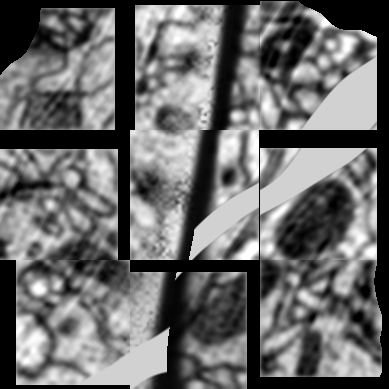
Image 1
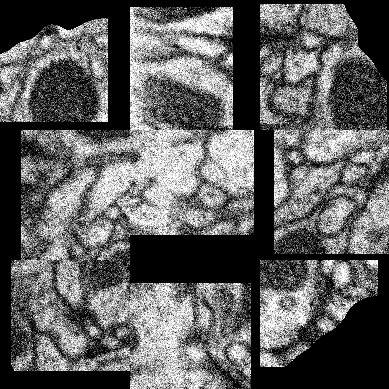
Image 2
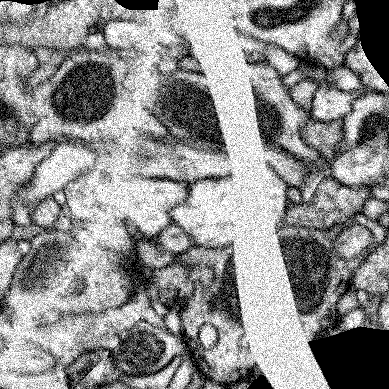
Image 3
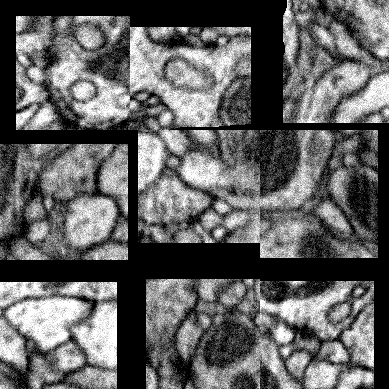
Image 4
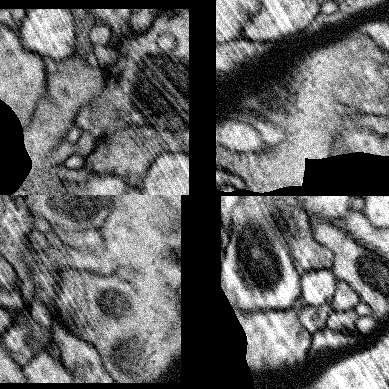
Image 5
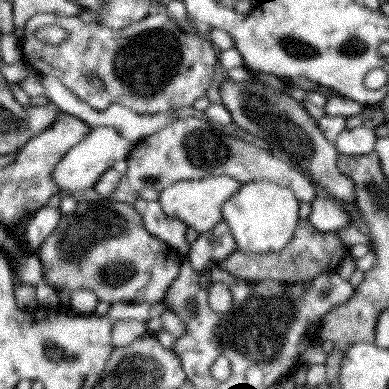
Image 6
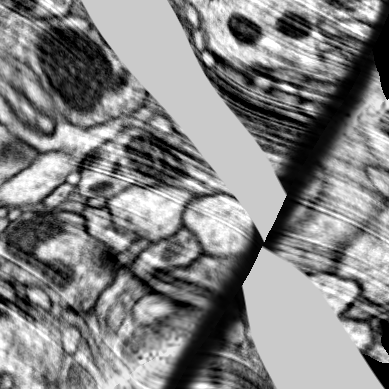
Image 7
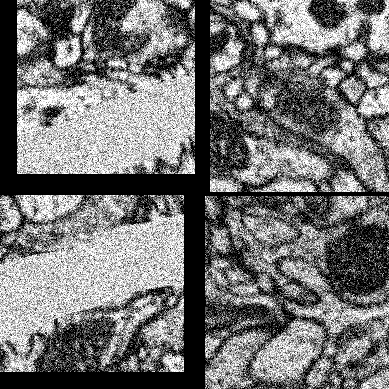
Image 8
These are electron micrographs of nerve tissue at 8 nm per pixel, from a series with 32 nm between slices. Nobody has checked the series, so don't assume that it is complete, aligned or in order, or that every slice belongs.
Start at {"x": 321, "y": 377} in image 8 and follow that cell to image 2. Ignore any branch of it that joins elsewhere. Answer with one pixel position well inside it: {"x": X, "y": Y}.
{"x": 98, "y": 233}

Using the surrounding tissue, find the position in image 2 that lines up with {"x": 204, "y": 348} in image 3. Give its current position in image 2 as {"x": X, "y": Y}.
{"x": 239, "y": 366}

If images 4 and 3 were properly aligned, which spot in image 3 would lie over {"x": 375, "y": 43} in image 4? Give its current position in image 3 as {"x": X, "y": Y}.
{"x": 30, "y": 128}

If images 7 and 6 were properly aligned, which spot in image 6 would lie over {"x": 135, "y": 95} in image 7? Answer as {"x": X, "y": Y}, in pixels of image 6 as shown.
{"x": 200, "y": 82}

